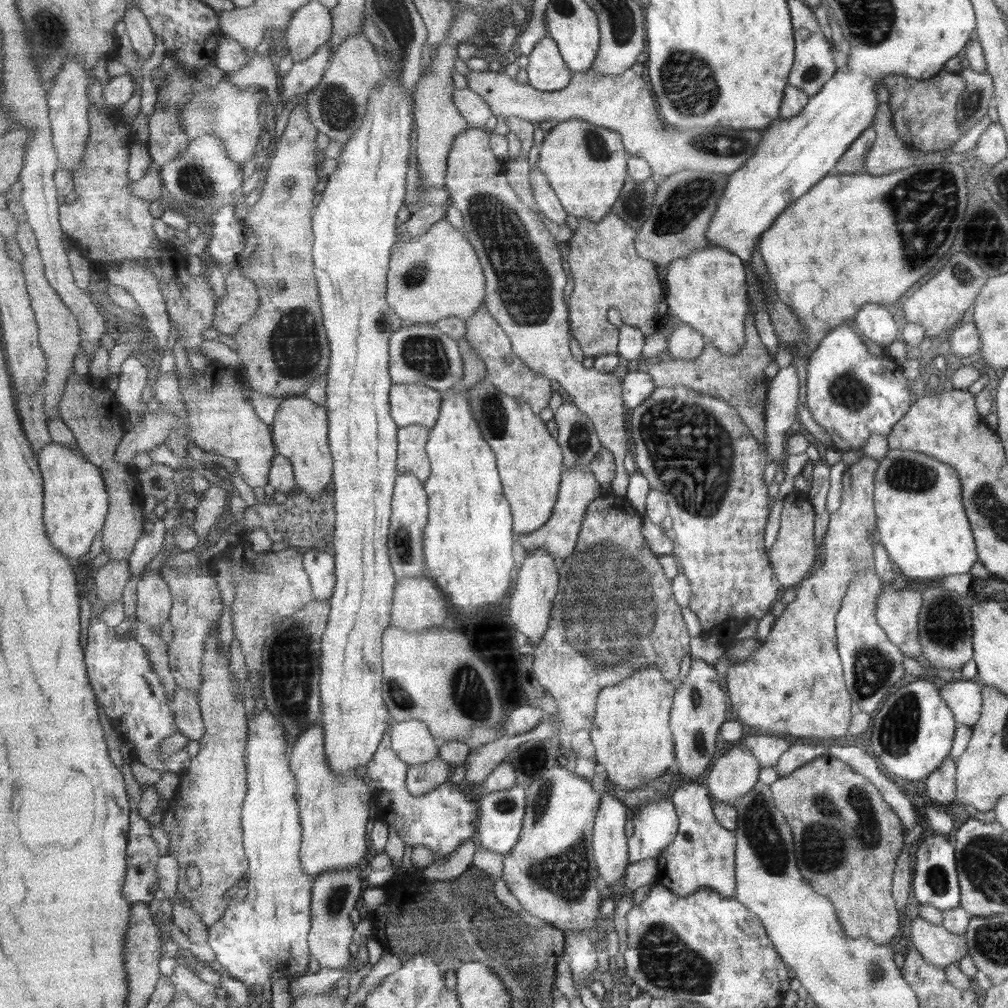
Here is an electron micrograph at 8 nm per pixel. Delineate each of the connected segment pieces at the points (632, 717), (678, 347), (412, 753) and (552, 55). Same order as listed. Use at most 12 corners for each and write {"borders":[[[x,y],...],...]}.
{"borders":[[[652,665],[599,696],[611,785],[677,768],[676,683]],[[682,321],[669,343],[671,358],[695,360],[706,339]],[[396,722],[392,746],[409,765],[434,761],[441,748],[427,722]],[[542,39],[531,54],[529,84],[567,89],[574,77],[559,42]]]}

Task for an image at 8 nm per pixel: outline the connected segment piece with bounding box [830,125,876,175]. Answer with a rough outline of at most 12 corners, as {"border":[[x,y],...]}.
{"border":[[870,125],[838,159],[830,174],[864,173],[876,140]]}

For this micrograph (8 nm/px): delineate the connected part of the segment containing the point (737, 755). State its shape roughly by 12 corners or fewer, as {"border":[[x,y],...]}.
{"border":[[734,743],[710,766],[706,786],[716,801],[755,788],[755,755]]}

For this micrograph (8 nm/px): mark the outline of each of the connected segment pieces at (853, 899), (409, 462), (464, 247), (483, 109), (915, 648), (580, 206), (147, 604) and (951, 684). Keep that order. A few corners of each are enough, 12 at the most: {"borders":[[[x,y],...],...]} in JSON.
{"borders":[[[828,754],[771,784],[850,937],[899,941],[906,830]],[[399,428],[399,473],[426,484],[433,466],[431,428]],[[452,222],[400,239],[388,302],[407,324],[487,302],[474,244]],[[470,86],[455,99],[471,127],[485,129],[495,114],[490,103]],[[886,590],[876,620],[909,657],[918,639],[920,592]],[[575,118],[538,165],[571,215],[602,222],[631,176],[620,131]],[[148,568],[139,582],[139,620],[161,631],[172,616],[162,573]],[[938,678],[956,722],[974,726],[982,714],[981,683]]]}

